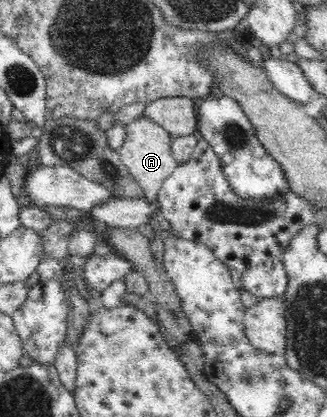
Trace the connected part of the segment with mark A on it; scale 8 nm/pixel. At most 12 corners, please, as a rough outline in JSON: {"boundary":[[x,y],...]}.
{"boundary":[[142,118],[126,126],[120,160],[152,206],[177,169],[173,138]]}

